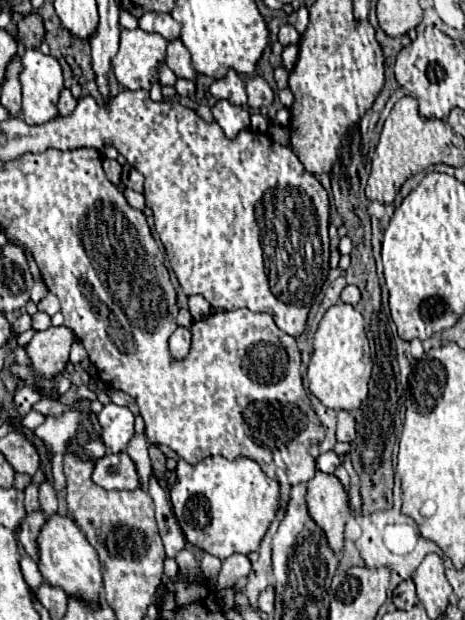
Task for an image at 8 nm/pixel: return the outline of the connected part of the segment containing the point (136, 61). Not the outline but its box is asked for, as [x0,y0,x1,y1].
[112,28,168,90]

